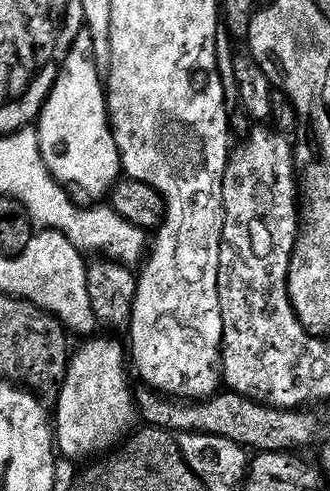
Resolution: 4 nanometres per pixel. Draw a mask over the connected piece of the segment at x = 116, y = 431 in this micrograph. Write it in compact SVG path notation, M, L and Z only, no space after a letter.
M91 337L80 342L83 344L76 351L74 348L67 365L67 375L63 378L63 385L59 389L57 400L59 408L53 411L53 439L57 444L58 454L62 458L64 455L67 459L88 458L87 460L90 460L92 457L102 456L120 446L124 442L125 436L137 423L135 392L133 382L131 383L132 376L129 374L128 352L125 350L124 344L122 347L115 339L95 338Z

